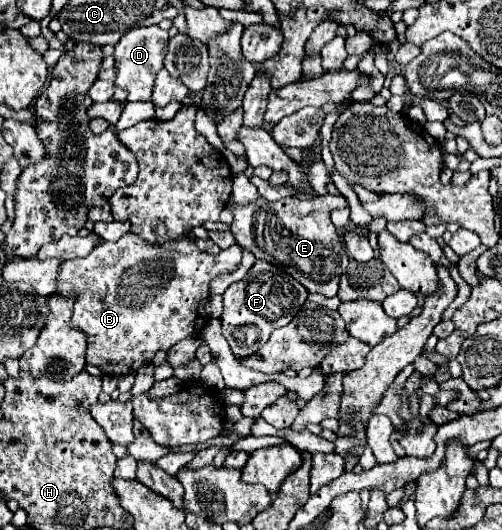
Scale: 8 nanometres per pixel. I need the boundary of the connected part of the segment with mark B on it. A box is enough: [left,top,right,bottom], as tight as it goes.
[57,232,241,374]

